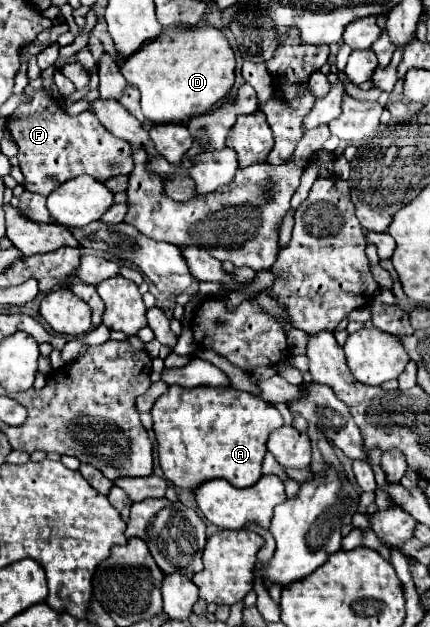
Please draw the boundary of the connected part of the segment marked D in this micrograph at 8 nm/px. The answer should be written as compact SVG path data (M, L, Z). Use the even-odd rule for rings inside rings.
M205 24L197 30L169 26L163 34L125 60L121 74L141 92L141 110L153 122L181 122L211 110L235 82L235 54L225 34Z

